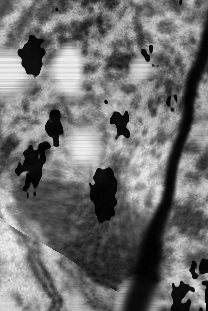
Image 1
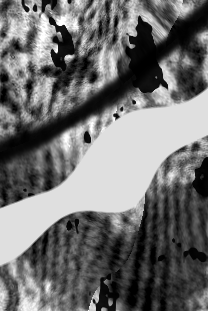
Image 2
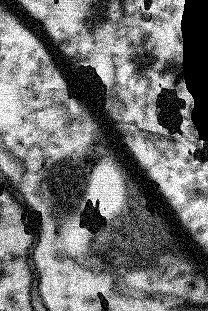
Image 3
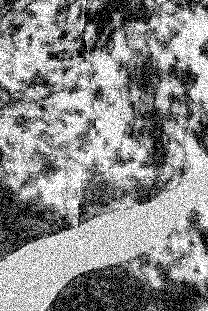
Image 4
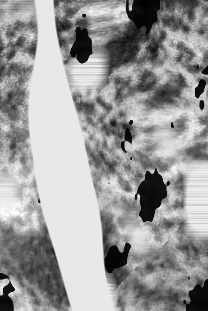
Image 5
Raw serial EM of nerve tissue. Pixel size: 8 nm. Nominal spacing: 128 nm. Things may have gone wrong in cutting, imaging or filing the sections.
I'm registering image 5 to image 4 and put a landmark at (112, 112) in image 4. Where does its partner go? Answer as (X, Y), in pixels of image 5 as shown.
(114, 127)

